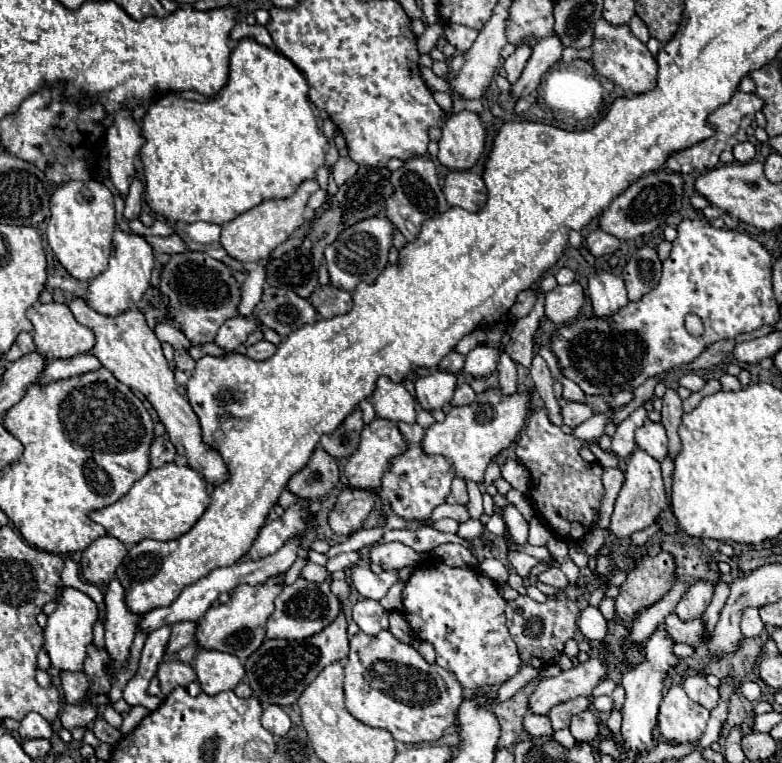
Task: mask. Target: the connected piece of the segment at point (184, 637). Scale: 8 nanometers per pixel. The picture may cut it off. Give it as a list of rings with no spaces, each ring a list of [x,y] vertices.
[[[180,621],[178,625],[172,625],[172,635],[168,641],[168,651],[178,651],[186,645],[190,645],[196,639],[196,623],[194,621]]]

